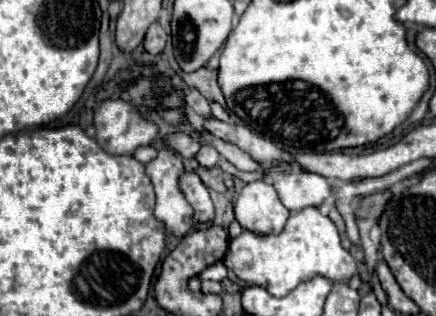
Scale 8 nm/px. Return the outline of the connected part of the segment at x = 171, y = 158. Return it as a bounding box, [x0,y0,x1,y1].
[147,147,193,235]

